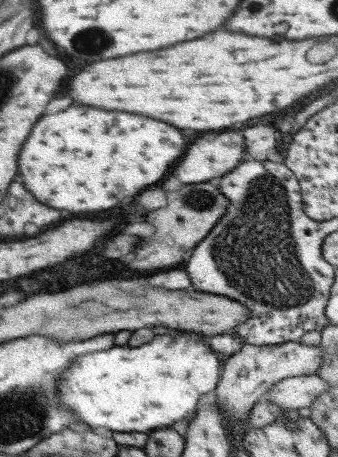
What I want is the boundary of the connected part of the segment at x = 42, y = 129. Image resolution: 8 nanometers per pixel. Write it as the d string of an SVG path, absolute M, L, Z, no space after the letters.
M74 105L42 117L32 127L18 155L18 173L36 201L60 211L96 213L116 207L126 197L134 197L162 179L184 149L186 139L168 123Z

